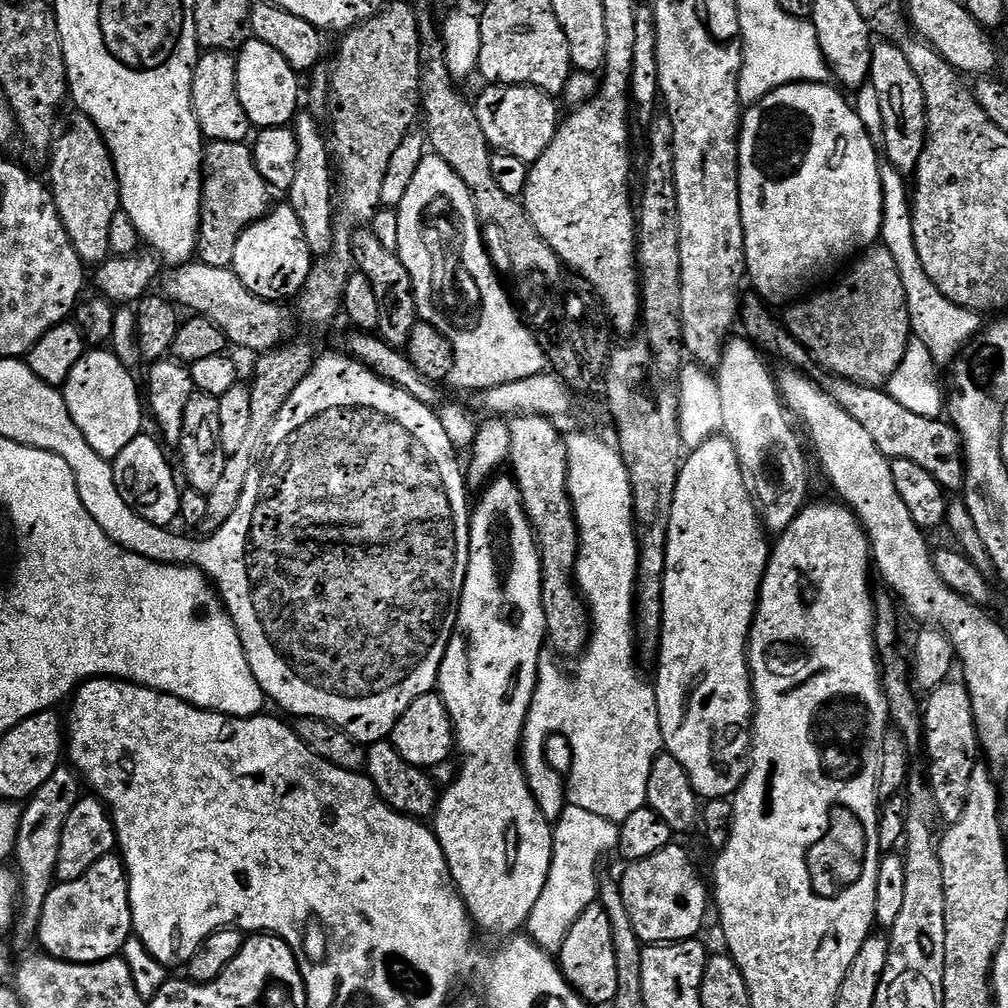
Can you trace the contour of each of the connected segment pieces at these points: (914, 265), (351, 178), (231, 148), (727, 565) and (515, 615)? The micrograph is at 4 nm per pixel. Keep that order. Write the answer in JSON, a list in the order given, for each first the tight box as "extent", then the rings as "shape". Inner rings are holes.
[{"extent":[880,162,984,367],"shape":[[[884,162],[880,166],[880,181],[883,184],[883,226],[881,228],[881,243],[892,254],[896,262],[898,274],[906,291],[906,302],[911,322],[911,333],[917,340],[930,350],[937,367],[951,365],[958,357],[958,352],[964,344],[981,331],[984,322],[981,315],[960,307],[948,298],[926,275],[918,258],[917,247],[914,246],[913,220],[908,188],[904,186],[903,175],[892,164]]]},{"extent":[326,2,422,226],"shape":[[[389,2],[378,14],[374,14],[366,22],[349,28],[343,33],[340,49],[336,52],[336,61],[330,64],[330,94],[328,95],[328,110],[326,119],[332,123],[332,136],[330,132],[330,151],[334,157],[334,168],[338,173],[338,208],[344,211],[344,220],[351,226],[360,226],[365,222],[371,222],[374,214],[381,207],[382,182],[386,178],[386,170],[390,166],[390,157],[394,150],[402,143],[402,138],[406,138],[408,132],[417,127],[422,116],[422,61],[420,59],[420,31],[416,21],[416,8],[408,4],[396,4]]]},{"extent":[196,141,273,268],"shape":[[[211,141],[204,150],[204,185],[200,203],[200,237],[196,243],[199,263],[231,268],[238,238],[273,207],[273,189],[258,174],[258,166],[247,143]]]},{"extent":[654,434,770,801],"shape":[[[719,434],[689,451],[680,466],[674,510],[670,514],[664,571],[664,621],[654,687],[664,747],[682,762],[682,770],[690,774],[697,796],[705,801],[735,796],[750,767],[754,701],[752,675],[748,673],[748,635],[752,619],[756,617],[756,603],[770,555],[767,538],[758,505],[744,485],[744,475],[732,443]]]},{"extent":[434,474,553,934],"shape":[[[500,474],[495,477],[479,493],[480,501],[475,501],[470,512],[470,554],[468,555],[468,573],[464,589],[460,595],[460,612],[456,616],[456,629],[452,631],[452,640],[448,644],[446,654],[442,658],[440,678],[438,681],[438,694],[446,706],[446,710],[452,719],[452,731],[454,744],[465,756],[464,765],[458,768],[458,775],[451,784],[443,789],[440,802],[436,806],[434,817],[434,831],[438,842],[444,851],[444,857],[448,863],[450,874],[456,883],[456,889],[460,891],[460,897],[468,908],[468,915],[472,917],[472,923],[477,929],[484,932],[508,932],[504,934],[516,934],[527,925],[530,918],[530,910],[534,910],[534,902],[538,902],[538,894],[542,894],[542,886],[546,886],[546,878],[550,874],[550,862],[552,861],[552,830],[553,825],[542,814],[534,794],[530,790],[528,780],[524,776],[524,766],[518,755],[520,742],[525,739],[524,724],[530,720],[530,702],[536,689],[536,679],[542,670],[540,664],[540,651],[546,648],[546,614],[542,602],[542,590],[544,589],[544,567],[540,564],[540,545],[536,542],[536,534],[532,530],[532,523],[528,521],[528,515],[524,512],[524,504],[520,500],[520,488],[515,479],[508,474]]]}]

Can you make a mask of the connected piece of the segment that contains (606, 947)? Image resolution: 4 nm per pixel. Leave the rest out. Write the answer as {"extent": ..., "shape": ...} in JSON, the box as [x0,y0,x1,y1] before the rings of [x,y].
{"extent":[558,903,618,1006],"shape":[[[600,903],[582,910],[578,922],[570,926],[570,934],[566,934],[566,942],[562,942],[558,953],[558,963],[566,982],[589,1006],[611,1005],[615,1001],[618,965],[614,958],[614,934],[610,934],[610,918],[606,918],[606,910],[602,910]]]}

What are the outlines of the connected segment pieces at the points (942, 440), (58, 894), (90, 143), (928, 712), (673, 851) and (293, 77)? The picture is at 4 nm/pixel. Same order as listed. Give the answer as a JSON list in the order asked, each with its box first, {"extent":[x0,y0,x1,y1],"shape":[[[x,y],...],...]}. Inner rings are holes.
[{"extent":[830,378,963,492],"shape":[[[837,378],[831,382],[833,384],[830,384],[830,391],[834,402],[838,402],[838,406],[842,406],[856,422],[861,423],[861,427],[869,432],[874,446],[882,455],[891,460],[917,463],[929,471],[945,491],[958,492],[963,489],[963,448],[960,447],[960,437],[956,429],[947,421],[914,414],[898,402],[894,402],[892,395],[881,387],[870,387]]]},{"extent":[38,854,133,964],"shape":[[[113,854],[94,862],[82,878],[74,878],[74,882],[57,883],[50,890],[46,902],[42,906],[38,944],[45,953],[56,960],[69,960],[71,964],[97,964],[103,960],[119,957],[124,945],[133,935],[132,911],[130,910],[130,894],[128,893],[128,870],[119,855]]]},{"extent":[50,114,121,266],"shape":[[[75,114],[68,120],[68,129],[64,133],[57,135],[55,137],[54,143],[50,149],[50,157],[52,156],[52,184],[50,180],[50,191],[52,194],[52,201],[56,204],[56,209],[60,215],[60,221],[62,226],[66,230],[66,234],[70,238],[70,242],[74,246],[74,250],[78,254],[78,258],[81,260],[85,266],[99,266],[104,263],[105,260],[112,256],[112,251],[110,250],[110,222],[114,222],[114,214],[121,211],[120,207],[120,183],[116,177],[116,167],[112,161],[112,155],[110,150],[106,146],[106,142],[102,138],[102,134],[94,126],[92,119],[83,114]]]},{"extent":[922,682,978,825],"shape":[[[949,682],[938,686],[933,692],[927,693],[928,705],[922,708],[922,748],[928,751],[928,780],[932,794],[932,803],[937,817],[944,819],[945,825],[958,822],[962,818],[962,810],[966,810],[966,798],[970,794],[970,778],[978,766],[978,741],[976,739],[976,723],[972,699],[967,688],[960,682]]]},{"extent":[618,842,710,945],"shape":[[[673,842],[667,844],[662,850],[658,850],[658,854],[650,854],[650,858],[642,858],[641,860],[631,861],[627,865],[628,869],[624,872],[624,877],[618,880],[620,889],[622,890],[622,902],[626,902],[626,914],[630,914],[630,922],[634,922],[634,930],[638,934],[638,938],[645,945],[649,944],[677,944],[680,940],[695,940],[701,934],[700,927],[704,924],[704,919],[708,916],[708,908],[710,912],[710,888],[704,885],[704,880],[700,877],[700,872],[696,869],[696,864],[692,861],[692,856],[684,848],[679,848],[679,843]]]},{"extent":[236,38,302,129],"shape":[[[259,38],[248,39],[236,56],[236,69],[238,102],[242,102],[242,110],[246,110],[246,118],[253,129],[282,128],[295,121],[301,107],[299,104],[302,104],[302,80],[290,62],[286,62],[286,58],[274,50],[271,42]]]}]

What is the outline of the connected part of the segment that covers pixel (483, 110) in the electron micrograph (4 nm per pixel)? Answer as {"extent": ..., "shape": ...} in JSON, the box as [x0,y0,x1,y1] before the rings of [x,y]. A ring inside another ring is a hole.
{"extent":[474,84,558,166],"shape":[[[494,84],[485,89],[474,100],[474,107],[478,114],[478,123],[482,126],[482,134],[486,134],[488,147],[498,152],[514,154],[514,158],[522,158],[522,162],[529,166],[542,158],[558,127],[557,101],[547,92],[517,84]]]}

